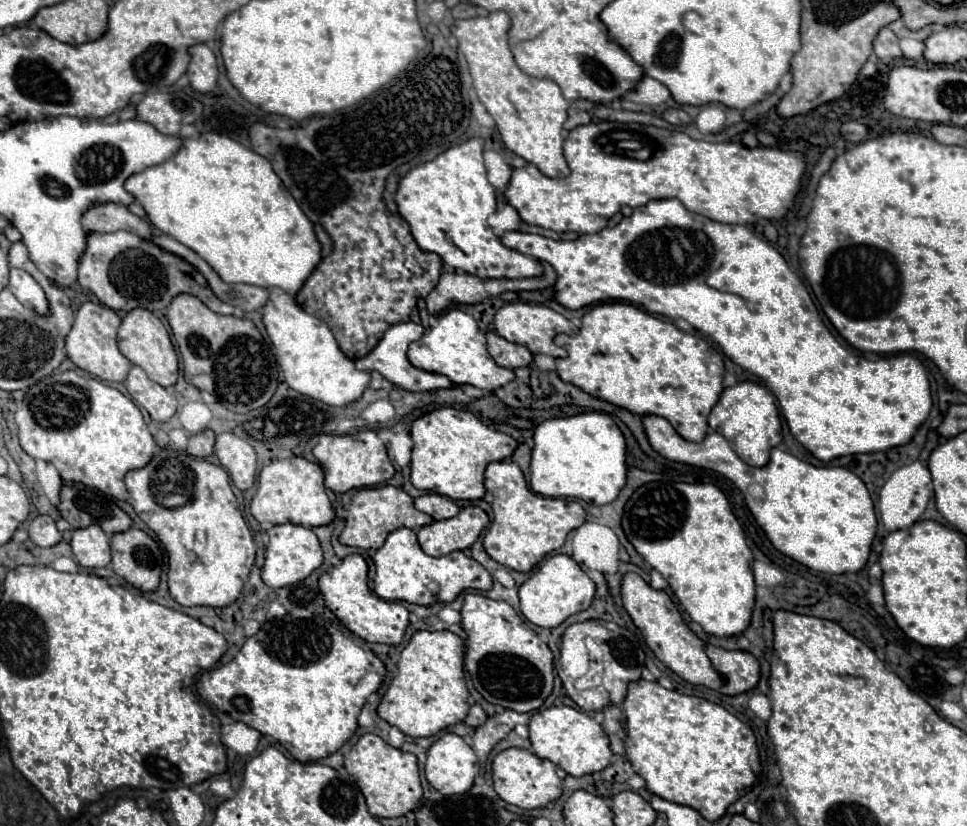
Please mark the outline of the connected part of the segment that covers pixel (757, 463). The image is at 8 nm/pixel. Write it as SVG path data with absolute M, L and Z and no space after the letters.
M737 383L723 391L717 405L711 409L709 427L721 433L733 447L733 451L751 467L763 467L769 461L769 451L781 443L781 417L775 405L775 397L769 389L757 383Z

